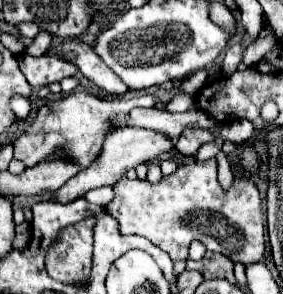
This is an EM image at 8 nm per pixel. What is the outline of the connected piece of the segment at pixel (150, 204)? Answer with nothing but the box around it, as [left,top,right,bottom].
[104,158,264,266]

